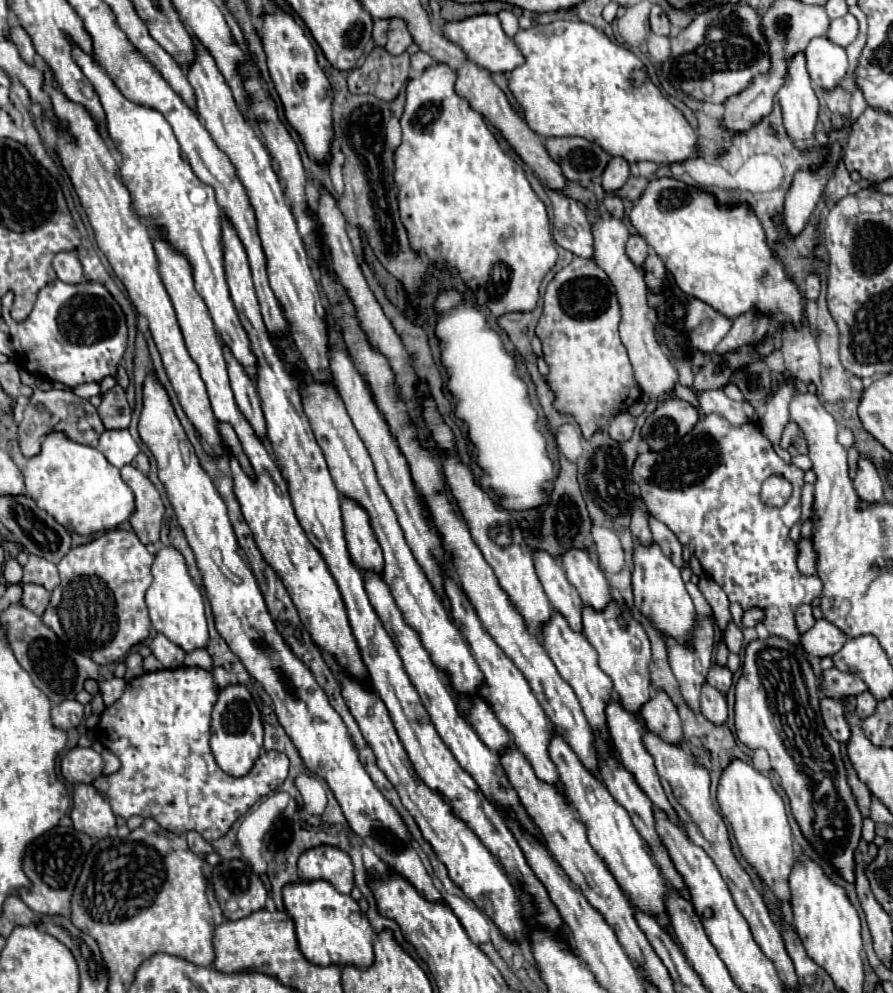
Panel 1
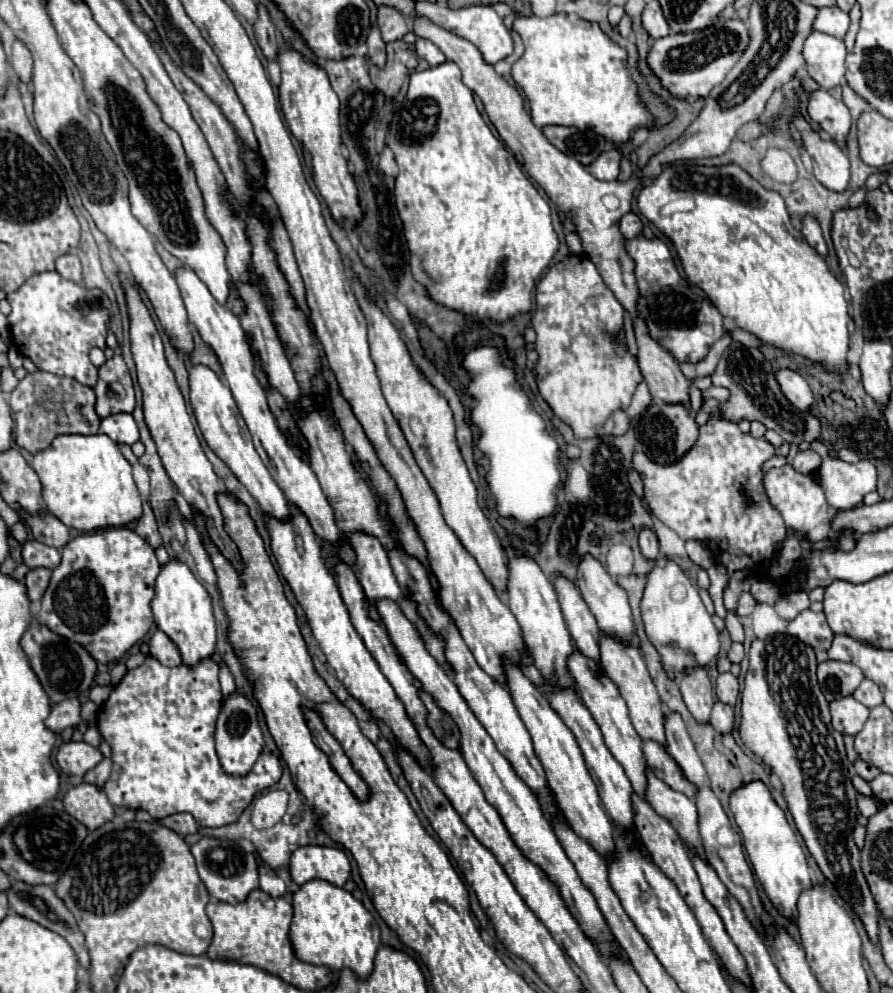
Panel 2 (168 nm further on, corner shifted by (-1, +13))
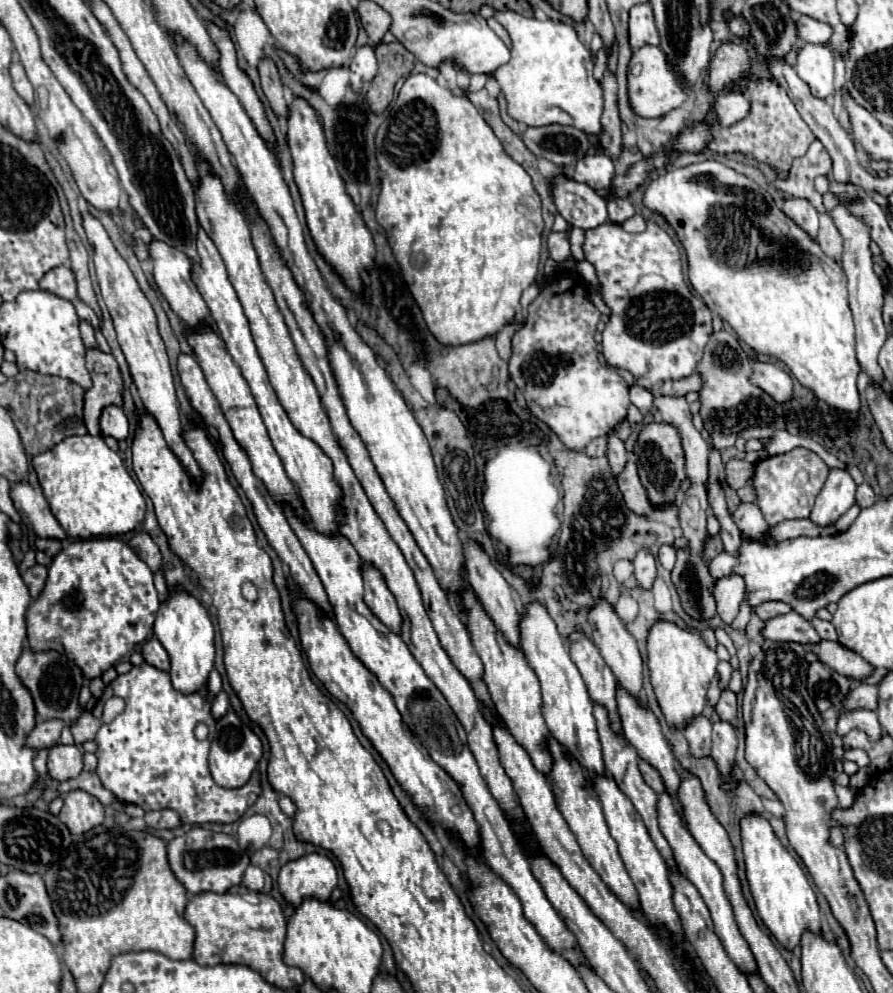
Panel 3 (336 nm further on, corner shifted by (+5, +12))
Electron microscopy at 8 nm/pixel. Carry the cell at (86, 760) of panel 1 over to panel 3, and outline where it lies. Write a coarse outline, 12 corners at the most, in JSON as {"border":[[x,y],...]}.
{"border":[[57,743],[49,749],[47,769],[55,781],[83,771],[83,751]]}

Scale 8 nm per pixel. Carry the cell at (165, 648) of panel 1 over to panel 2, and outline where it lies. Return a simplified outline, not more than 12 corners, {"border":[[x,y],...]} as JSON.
{"border":[[165,632],[149,640],[151,656],[163,666],[181,664],[179,650]]}

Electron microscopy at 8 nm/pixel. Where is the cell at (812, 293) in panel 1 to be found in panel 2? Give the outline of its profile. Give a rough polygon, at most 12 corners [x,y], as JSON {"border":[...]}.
{"border":[[803,216],[801,232],[821,256],[827,244],[813,216]]}

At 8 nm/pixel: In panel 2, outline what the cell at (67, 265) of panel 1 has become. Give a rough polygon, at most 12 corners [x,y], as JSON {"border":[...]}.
{"border":[[75,254],[57,260],[63,278],[81,284],[81,262]]}

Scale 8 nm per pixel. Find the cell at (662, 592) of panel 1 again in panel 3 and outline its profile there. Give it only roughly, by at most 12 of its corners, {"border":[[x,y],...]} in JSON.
{"border":[[655,621],[651,685],[667,723],[703,713],[717,655],[693,627]]}

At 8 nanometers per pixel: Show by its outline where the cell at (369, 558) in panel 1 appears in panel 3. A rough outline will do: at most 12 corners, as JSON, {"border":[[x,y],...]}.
{"border":[[361,565],[367,607],[395,633],[401,631],[397,601],[381,573]]}

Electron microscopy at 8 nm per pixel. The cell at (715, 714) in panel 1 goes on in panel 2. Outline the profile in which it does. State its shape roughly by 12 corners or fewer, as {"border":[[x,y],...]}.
{"border":[[715,702],[711,726],[721,734],[733,732],[735,712]]}

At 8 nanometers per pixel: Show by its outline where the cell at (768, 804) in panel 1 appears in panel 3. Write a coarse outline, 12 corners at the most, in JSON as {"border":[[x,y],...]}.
{"border":[[763,815],[741,817],[757,913],[793,951],[821,931],[816,890]]}

